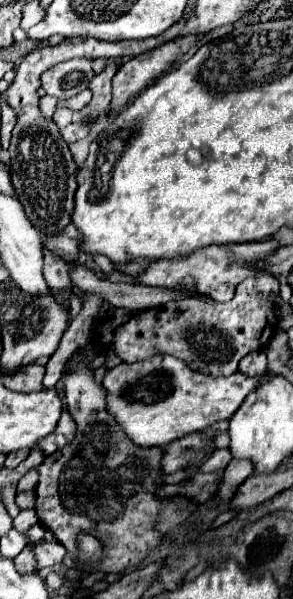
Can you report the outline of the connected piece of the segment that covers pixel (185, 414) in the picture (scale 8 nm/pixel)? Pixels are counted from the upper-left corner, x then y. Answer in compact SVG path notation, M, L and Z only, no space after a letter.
M156 355L156 357L148 357L144 361L138 361L138 363L116 365L114 369L110 369L104 375L102 387L106 389L108 413L112 413L116 423L122 427L124 435L134 445L140 445L140 447L162 447L188 433L204 431L204 429L212 427L214 423L218 423L220 419L230 419L234 415L234 411L242 405L246 395L256 389L260 379L264 379L264 377L246 377L240 371L230 377L212 379L208 375L192 371L188 365L184 365L184 361L180 361L172 355Z

